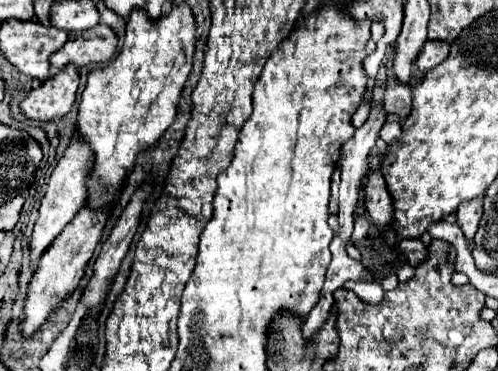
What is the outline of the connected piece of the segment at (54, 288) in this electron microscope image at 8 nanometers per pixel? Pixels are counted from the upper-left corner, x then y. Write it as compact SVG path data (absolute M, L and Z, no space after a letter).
M82 206L80 214L74 218L74 222L70 222L56 238L54 242L48 246L46 254L40 258L40 264L28 284L28 296L26 296L26 304L24 304L24 318L20 322L20 334L24 338L32 338L38 328L62 306L62 302L66 302L72 292L78 288L86 264L92 258L100 238L102 238L102 230L106 224L106 216L108 214L90 214L90 210L86 210L86 206Z

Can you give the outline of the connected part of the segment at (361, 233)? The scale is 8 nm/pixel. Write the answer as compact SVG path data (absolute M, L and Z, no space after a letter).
M358 216L356 222L354 222L354 232L352 232L352 242L358 242L362 238L366 238L368 234L368 228L370 228L370 222L364 220L364 216Z

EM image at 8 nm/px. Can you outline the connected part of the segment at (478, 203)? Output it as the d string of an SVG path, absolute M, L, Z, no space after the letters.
M482 198L464 202L462 206L458 206L458 210L456 210L456 224L464 232L466 240L474 238L480 218L482 218Z

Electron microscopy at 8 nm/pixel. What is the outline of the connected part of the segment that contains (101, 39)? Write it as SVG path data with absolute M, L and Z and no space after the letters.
M98 24L90 32L78 34L76 42L72 42L70 34L68 42L50 56L50 66L60 70L68 64L74 64L78 68L88 64L104 64L112 58L116 44L118 44L116 34L108 26Z

